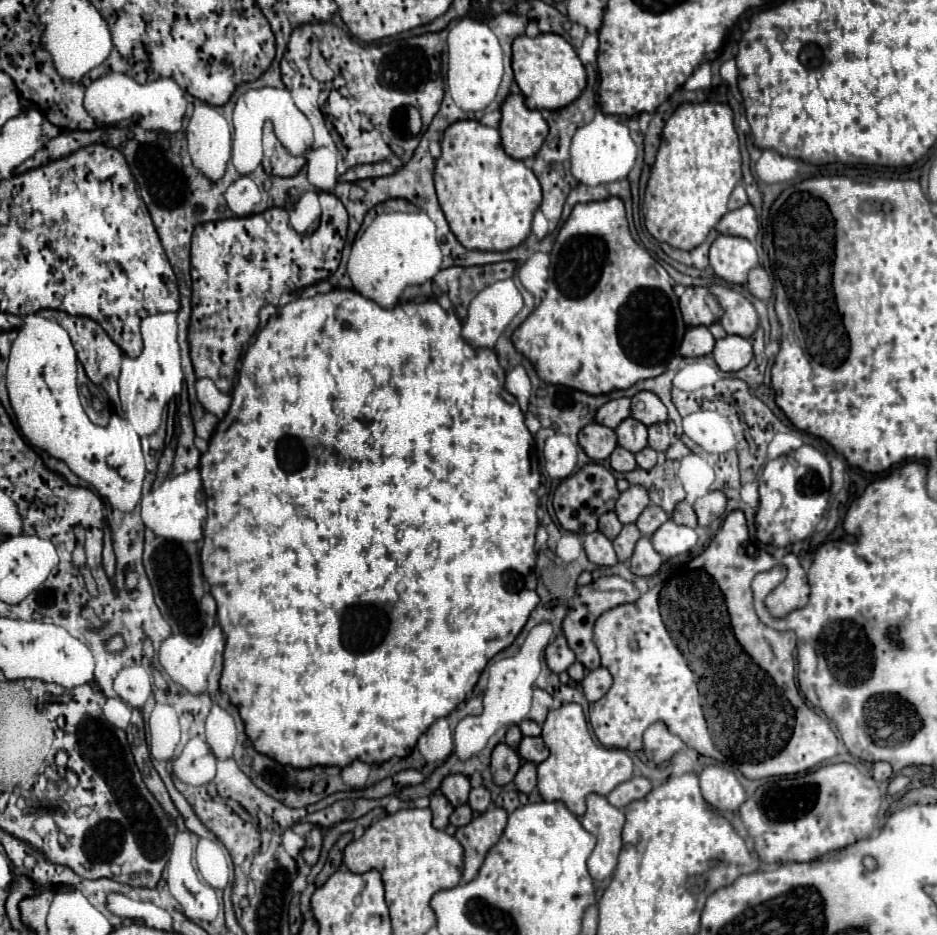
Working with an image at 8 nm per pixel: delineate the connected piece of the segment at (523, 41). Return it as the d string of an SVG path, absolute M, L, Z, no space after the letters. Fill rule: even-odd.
M539 34L535 38L517 36L513 42L513 72L519 84L525 104L531 110L557 110L573 100L587 86L587 72L581 64L575 48L559 34Z

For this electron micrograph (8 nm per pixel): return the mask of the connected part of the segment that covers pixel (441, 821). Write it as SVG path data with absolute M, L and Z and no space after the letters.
M437 792L431 796L431 812L433 812L433 826L439 830L445 830L449 824L449 816L455 808L451 806L451 802L447 802L447 798Z

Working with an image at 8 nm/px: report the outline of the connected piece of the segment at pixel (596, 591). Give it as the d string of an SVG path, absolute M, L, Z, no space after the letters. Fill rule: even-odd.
M601 576L601 578L593 580L591 584L577 588L573 608L569 610L569 614L563 620L563 634L569 642L569 646L573 648L573 652L577 654L577 660L587 670L595 670L599 666L599 652L597 652L597 646L593 644L593 622L605 610L611 610L611 608L627 604L627 602L635 602L637 598L639 598L639 590L635 588L635 584L621 578L621 576Z

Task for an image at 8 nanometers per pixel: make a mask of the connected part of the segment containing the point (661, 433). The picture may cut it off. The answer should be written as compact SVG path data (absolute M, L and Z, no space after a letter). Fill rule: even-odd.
M661 422L661 424L653 424L651 428L649 428L649 446L653 448L653 450L667 450L669 448L669 444L671 444L671 436L669 436L669 428L667 428L667 424L665 422Z

